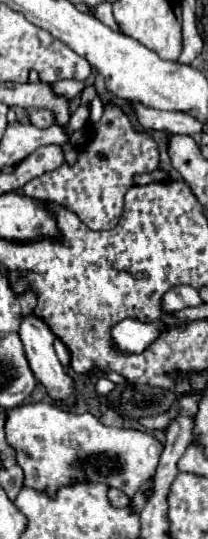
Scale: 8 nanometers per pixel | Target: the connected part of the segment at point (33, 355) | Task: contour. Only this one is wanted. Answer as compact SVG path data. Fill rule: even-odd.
M26 315L18 329L24 353L34 377L48 389L52 399L62 399L68 405L74 403L74 381L64 373L54 353L54 333L36 315Z

